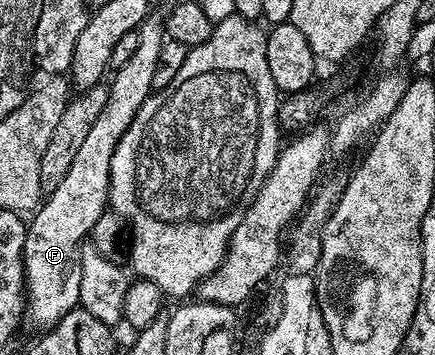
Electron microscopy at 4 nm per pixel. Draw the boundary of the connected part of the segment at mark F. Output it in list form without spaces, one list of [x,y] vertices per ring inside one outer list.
[[[148,17],[139,24],[139,44],[133,57],[129,57],[125,65],[114,68],[110,76],[111,83],[107,87],[105,109],[101,109],[101,117],[97,117],[93,130],[85,137],[69,173],[65,173],[61,185],[50,191],[27,223],[27,236],[23,246],[25,299],[29,304],[29,323],[31,319],[33,326],[43,327],[39,329],[54,327],[62,315],[79,307],[81,244],[90,236],[97,219],[108,210],[111,158],[117,141],[121,139],[125,129],[129,129],[137,109],[141,109],[155,87],[161,45],[165,42],[165,27],[162,22],[154,23],[153,19]]]

